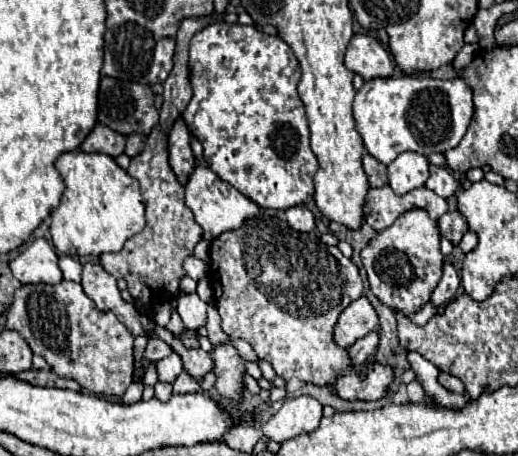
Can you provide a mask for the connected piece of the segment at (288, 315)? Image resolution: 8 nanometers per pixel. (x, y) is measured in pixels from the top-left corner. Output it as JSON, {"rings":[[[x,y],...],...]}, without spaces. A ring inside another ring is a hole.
{"rings":[[[266,211],[260,217],[246,221],[236,231],[224,231],[210,245],[210,271],[208,281],[214,289],[214,305],[222,317],[222,329],[230,337],[238,337],[248,341],[256,355],[262,361],[268,361],[276,375],[282,379],[298,377],[306,383],[314,385],[332,385],[336,387],[342,399],[366,399],[376,401],[384,397],[388,385],[392,383],[392,369],[384,365],[374,365],[368,371],[368,377],[358,377],[358,371],[348,361],[348,349],[340,349],[332,341],[332,329],[336,325],[338,315],[358,297],[364,295],[364,285],[358,275],[358,267],[346,259],[338,247],[328,247],[318,239],[318,249],[312,251],[312,235],[304,233],[304,241],[300,241],[300,233],[294,231],[280,215]],[[300,243],[304,249],[300,251]]]}

